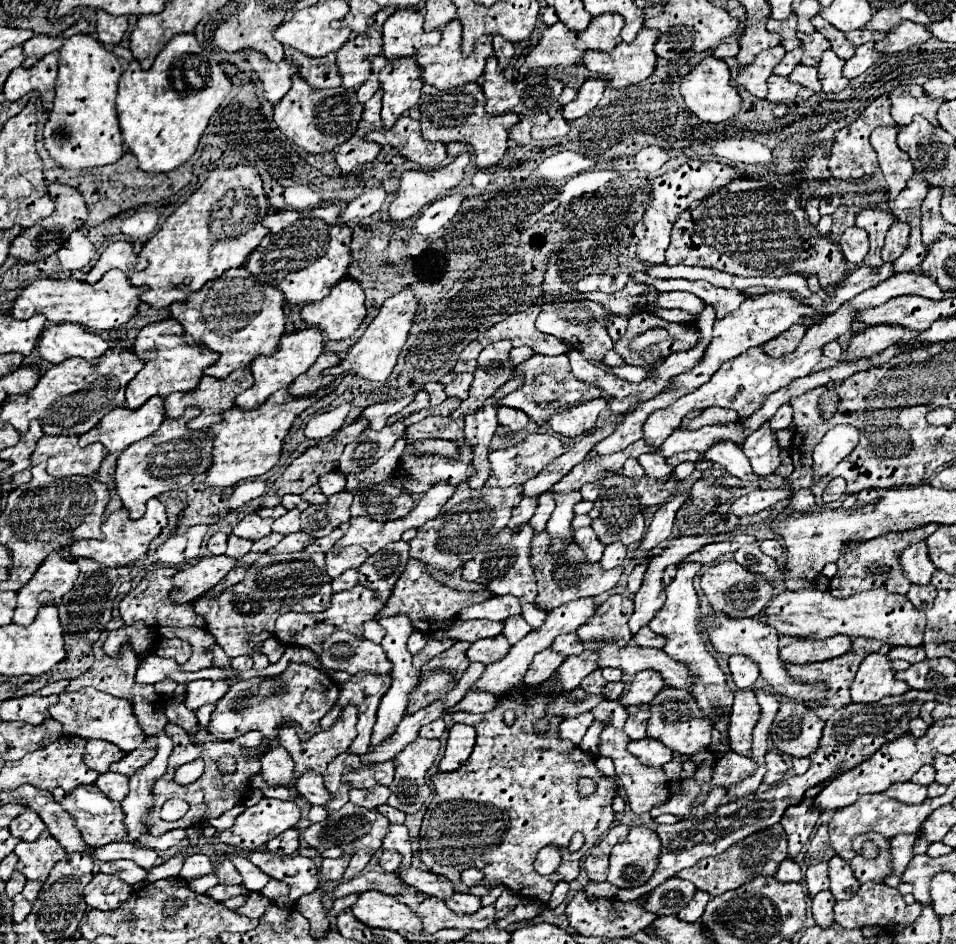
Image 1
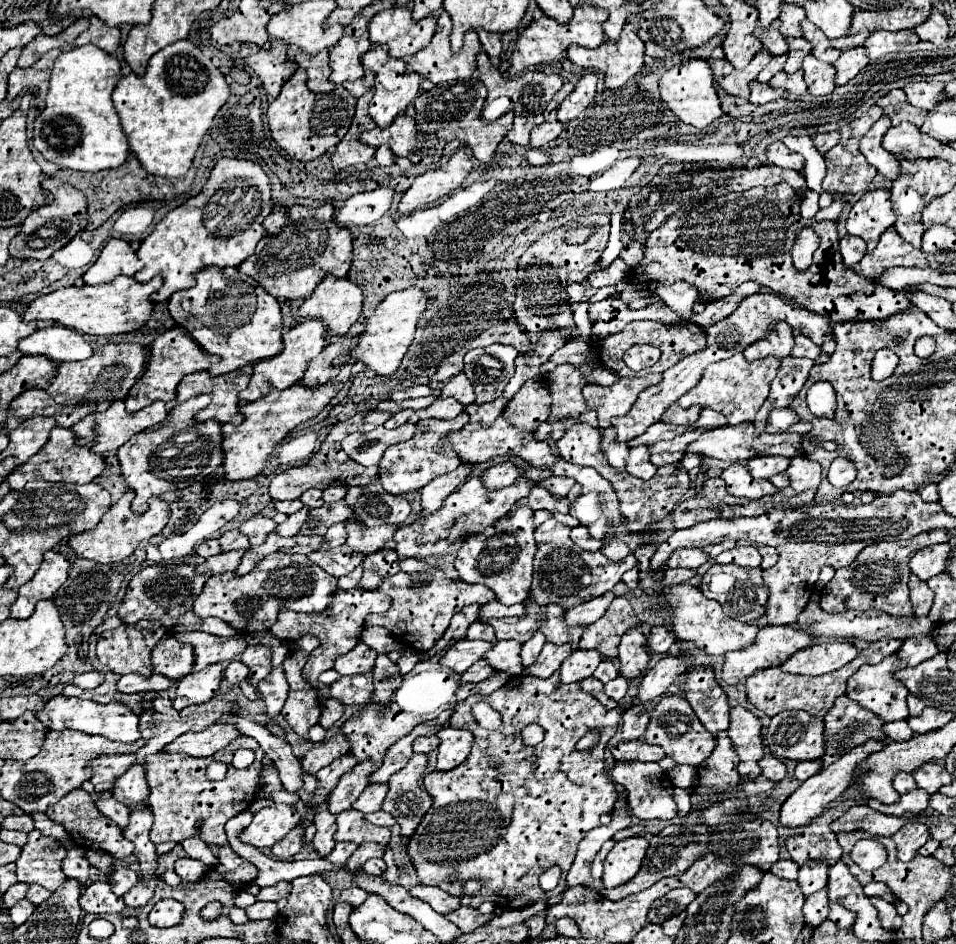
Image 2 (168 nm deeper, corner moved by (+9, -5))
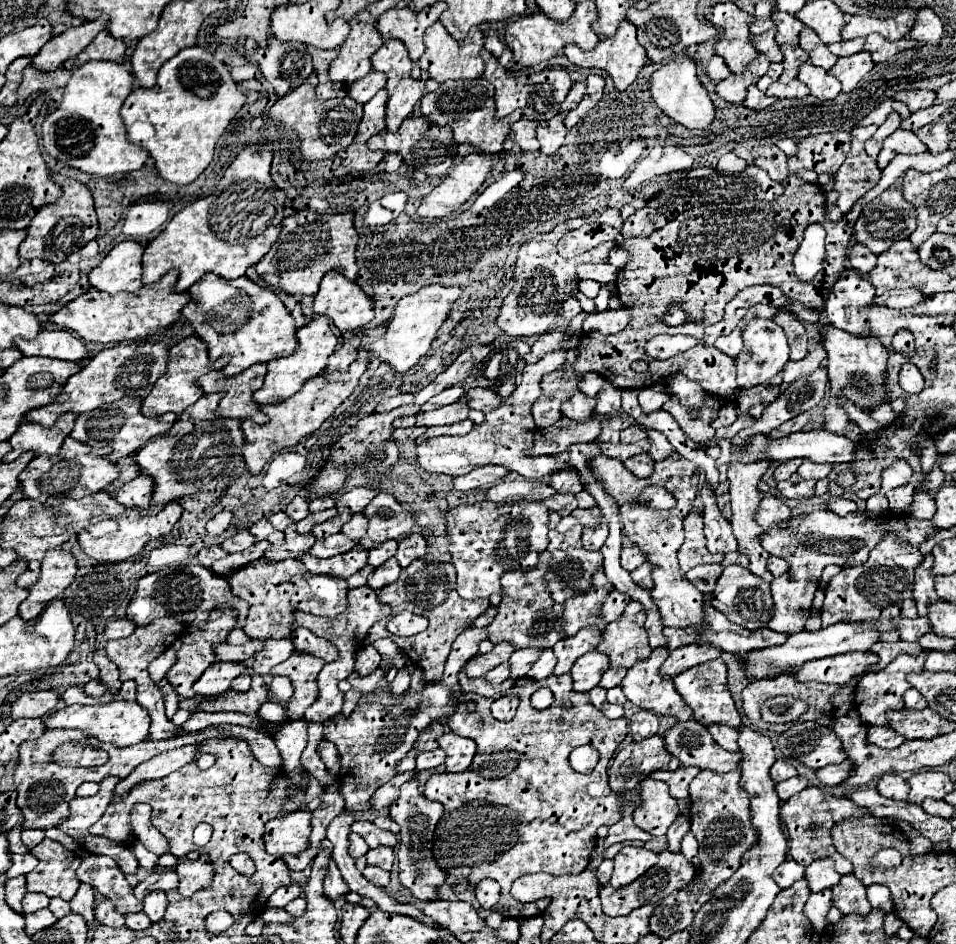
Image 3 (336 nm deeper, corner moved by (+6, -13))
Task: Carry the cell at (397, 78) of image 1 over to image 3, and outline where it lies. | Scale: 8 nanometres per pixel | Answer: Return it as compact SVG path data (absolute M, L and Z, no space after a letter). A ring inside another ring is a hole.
M388 39L374 55L372 67L388 75L386 89L390 93L386 107L386 129L396 131L400 123L412 113L414 105L426 93L422 79L412 79L412 61L406 47L398 39Z

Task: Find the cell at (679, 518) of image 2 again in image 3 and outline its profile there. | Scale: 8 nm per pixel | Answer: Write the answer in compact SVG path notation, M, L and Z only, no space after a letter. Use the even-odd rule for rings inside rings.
M724 481L724 483L720 483L720 485L718 485L718 489L716 489L716 503L718 503L718 507L720 507L720 513L722 513L722 517L730 521L730 515L732 515L732 513L730 513L728 481Z

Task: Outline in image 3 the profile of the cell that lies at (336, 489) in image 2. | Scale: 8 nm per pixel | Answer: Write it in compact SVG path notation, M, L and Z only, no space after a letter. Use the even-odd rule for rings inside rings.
M356 487L348 493L344 493L342 497L338 497L336 501L336 507L338 507L338 513L360 513L374 497L378 495L378 491L374 487Z

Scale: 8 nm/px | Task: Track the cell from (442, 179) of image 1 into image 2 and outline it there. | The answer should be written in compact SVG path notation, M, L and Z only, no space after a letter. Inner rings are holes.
M457 151L445 163L445 167L415 177L413 185L403 193L401 201L397 203L397 211L401 215L409 215L415 209L437 203L439 199L461 187L463 179L469 175L471 169L473 169L471 155L467 155L465 151Z

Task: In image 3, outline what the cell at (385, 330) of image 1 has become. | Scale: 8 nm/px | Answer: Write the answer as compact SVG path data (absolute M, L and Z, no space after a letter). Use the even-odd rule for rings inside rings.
M436 283L436 285L426 285L420 291L404 297L394 309L394 317L390 319L386 335L372 341L368 351L372 355L378 355L384 363L392 365L396 371L400 371L400 373L408 371L410 367L414 367L418 363L420 357L424 357L428 353L428 349L436 337L436 331L450 317L452 305L460 295L462 295L460 287L446 287L446 285Z

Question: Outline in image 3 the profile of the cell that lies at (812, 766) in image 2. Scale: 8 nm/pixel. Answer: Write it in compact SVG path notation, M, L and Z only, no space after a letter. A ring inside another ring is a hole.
M846 759L844 763L826 765L826 767L818 769L816 775L818 775L818 779L820 779L820 783L822 783L824 787L836 787L836 785L840 785L842 781L846 781L846 777L850 777L852 769L854 769L852 761Z

